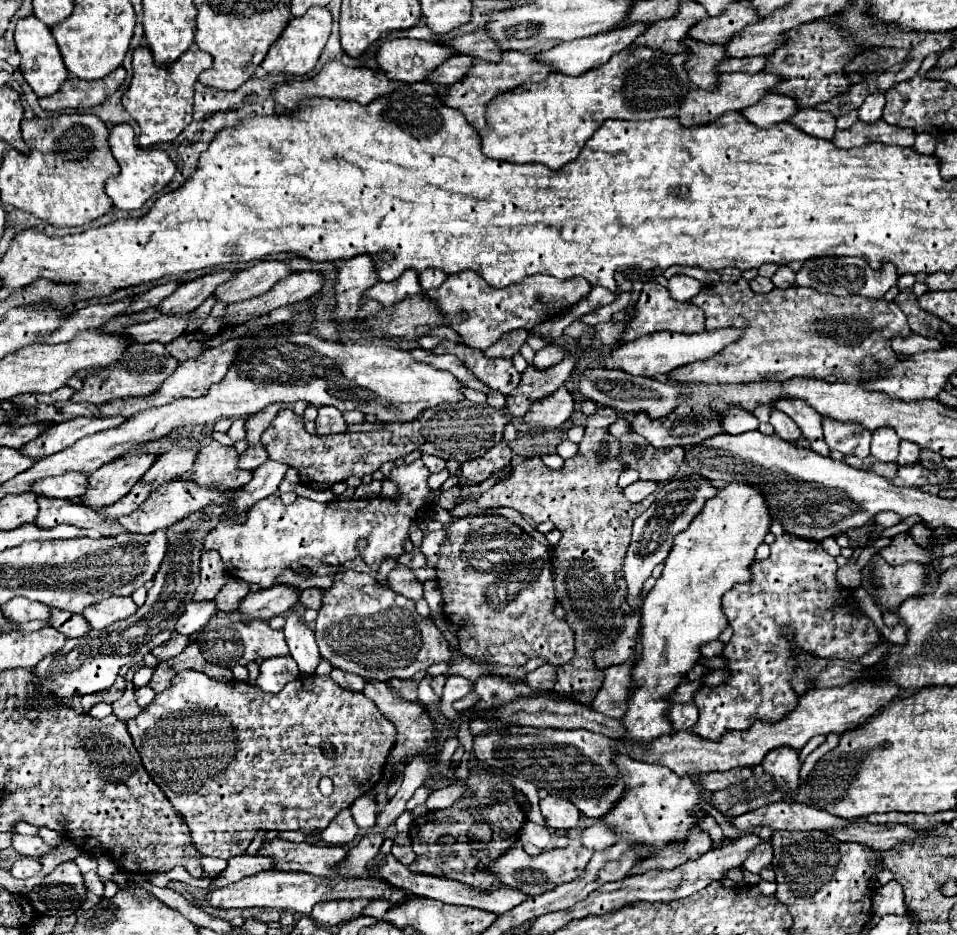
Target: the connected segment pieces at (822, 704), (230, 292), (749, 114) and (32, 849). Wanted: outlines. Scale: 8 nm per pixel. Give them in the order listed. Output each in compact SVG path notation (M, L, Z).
M851 682L837 688L815 688L807 690L803 696L797 698L797 706L787 712L785 718L777 722L765 722L765 720L753 720L753 724L743 732L731 732L727 730L721 740L705 740L697 736L695 732L681 730L673 736L661 736L649 748L633 748L633 756L641 756L641 760L653 760L657 764L669 766L677 774L689 774L697 776L701 772L713 772L713 770L731 770L731 768L745 768L745 766L757 766L761 764L763 756L775 748L795 748L801 750L813 736L827 736L827 734L843 734L845 730L853 730L861 724L865 724L883 704L891 702L895 696L899 696L897 688L881 688L881 684L861 684Z
M263 260L263 262L257 262L249 270L237 272L229 282L217 288L215 296L217 300L223 300L225 304L255 298L269 292L277 282L289 278L291 274L293 270L287 266L287 262Z
M771 92L769 96L765 96L765 100L761 100L761 104L755 104L753 108L745 108L741 112L745 118L749 118L749 122L761 128L769 128L769 126L787 122L797 110L799 110L799 104L795 98L779 92Z
M15 834L13 848L21 856L31 856L31 858L41 858L53 850L47 842L43 842L41 836L21 836L21 834Z

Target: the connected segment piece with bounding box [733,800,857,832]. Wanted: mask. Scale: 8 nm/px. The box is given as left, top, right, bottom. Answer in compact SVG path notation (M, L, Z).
M789 800L773 802L733 818L733 824L741 832L749 832L755 826L769 826L773 830L841 830L851 822L857 820L845 820L829 812Z

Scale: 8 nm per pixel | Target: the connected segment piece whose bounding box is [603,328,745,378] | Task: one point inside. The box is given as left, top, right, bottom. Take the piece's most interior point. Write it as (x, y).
(654, 355)

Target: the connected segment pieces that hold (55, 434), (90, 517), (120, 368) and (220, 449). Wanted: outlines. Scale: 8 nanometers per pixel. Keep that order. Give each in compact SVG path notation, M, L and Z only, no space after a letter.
M107 416L107 418L73 418L55 426L49 426L41 436L37 436L37 440L31 440L29 444L25 444L25 448L21 452L25 452L27 456L39 460L39 458L47 458L67 446L73 446L79 438L95 434L95 432L103 432L109 428L117 428L125 422L127 418L123 416Z
M37 496L37 502L39 502L39 514L35 524L41 528L51 528L57 524L73 524L79 528L95 528L103 536L115 536L125 532L125 528L121 528L117 520L115 522L107 520L107 528L103 528L105 522L101 520L101 516L97 516L95 510L91 510L81 502L65 498L47 498L47 496Z
M149 342L149 344L129 344L129 348L123 352L123 358L119 364L115 364L113 368L103 368L97 370L97 374L91 374L83 380L83 390L73 394L75 402L91 402L91 404L105 404L109 400L117 400L117 398L143 398L143 396L151 396L153 392L157 392L163 384L163 380L167 376L171 376L171 372L175 372L177 368L177 360L165 350L163 344L159 342Z
M209 440L197 454L195 464L183 480L193 480L201 486L239 488L253 478L253 470L241 470L237 466L239 454L233 446L223 446L217 440Z

